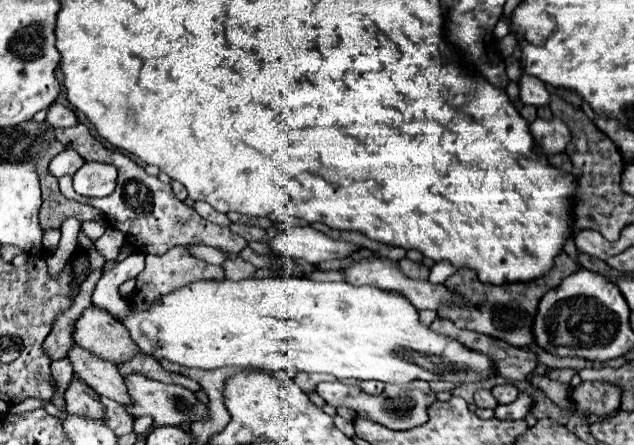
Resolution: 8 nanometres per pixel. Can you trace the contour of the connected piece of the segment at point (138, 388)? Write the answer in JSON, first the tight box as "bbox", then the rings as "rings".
{"bbox":[124,374,208,426],"rings":[[[140,374],[126,376],[124,382],[126,382],[126,388],[128,388],[128,396],[130,396],[130,406],[126,410],[134,418],[152,416],[154,426],[182,426],[184,420],[188,424],[198,422],[198,420],[208,420],[208,404],[200,402],[196,398],[196,394],[192,390],[184,388],[184,386],[156,382],[156,380],[150,380],[146,376],[140,376]]]}

